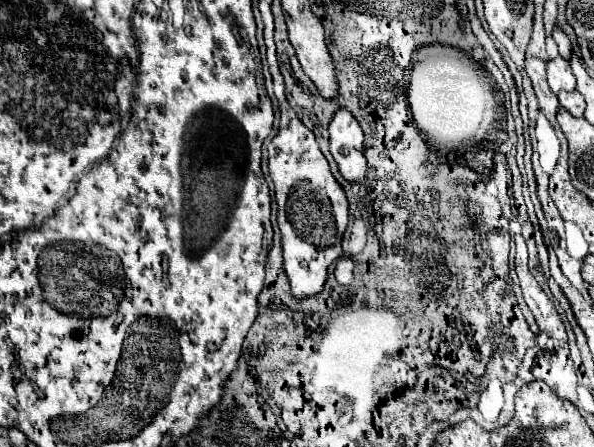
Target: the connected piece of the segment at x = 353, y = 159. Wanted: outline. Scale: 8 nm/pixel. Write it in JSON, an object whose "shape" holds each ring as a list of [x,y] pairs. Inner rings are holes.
{"shape":[[[339,107],[329,125],[331,155],[339,167],[339,173],[349,183],[361,183],[367,177],[367,159],[363,155],[363,133],[357,119]]]}

